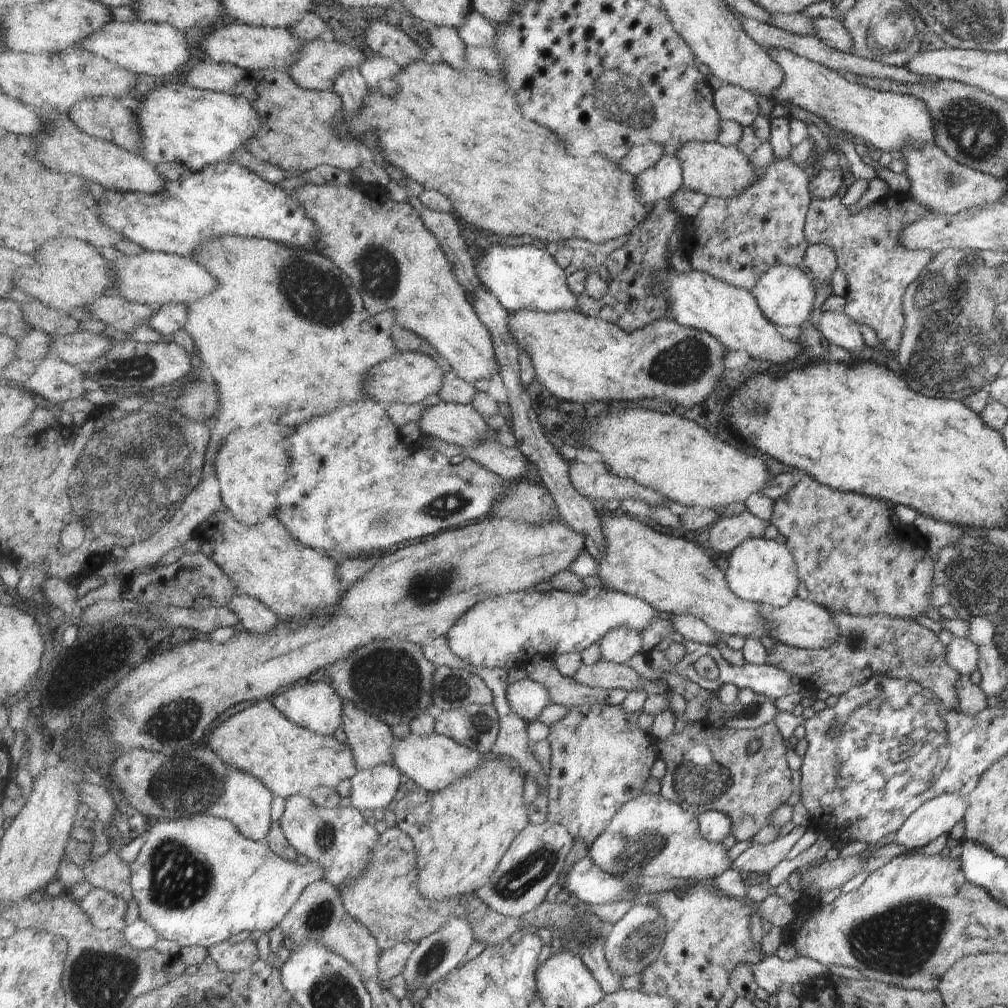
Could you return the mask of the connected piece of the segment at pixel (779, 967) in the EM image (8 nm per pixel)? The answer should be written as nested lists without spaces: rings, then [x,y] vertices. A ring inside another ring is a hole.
[[[767,955],[753,966],[752,974],[757,984],[771,994],[781,982],[783,984],[809,984],[811,977],[829,978],[827,965],[806,959],[794,957],[790,961],[782,961],[773,955]]]

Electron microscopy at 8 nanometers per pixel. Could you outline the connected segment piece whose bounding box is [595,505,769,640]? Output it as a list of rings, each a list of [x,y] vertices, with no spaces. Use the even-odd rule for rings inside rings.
[[[601,505],[597,506],[606,543],[606,549],[595,560],[598,565],[595,574],[602,584],[643,599],[659,611],[695,615],[720,634],[741,634],[745,639],[753,637],[757,640],[763,635],[769,637],[769,626],[760,618],[759,604],[737,598],[725,588],[724,574],[693,542],[671,533],[661,534],[629,514],[608,512]]]

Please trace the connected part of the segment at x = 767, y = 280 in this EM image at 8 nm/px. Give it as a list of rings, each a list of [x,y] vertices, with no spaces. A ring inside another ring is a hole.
[[[773,265],[760,274],[759,280],[753,290],[749,290],[756,300],[761,314],[777,326],[798,326],[809,320],[811,314],[814,292],[812,282],[803,267],[790,267],[787,265]]]

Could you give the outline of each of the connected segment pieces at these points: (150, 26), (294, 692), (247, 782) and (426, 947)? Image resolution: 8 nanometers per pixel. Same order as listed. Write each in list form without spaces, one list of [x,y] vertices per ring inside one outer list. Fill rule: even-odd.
[[[139,20],[109,21],[103,29],[80,42],[80,47],[94,55],[109,59],[136,75],[167,76],[181,72],[191,60],[191,48],[182,30],[170,24]]]
[[[303,680],[294,683],[272,698],[272,701],[293,722],[314,730],[317,734],[332,735],[341,724],[344,724],[344,699],[341,698],[334,686],[327,682]]]
[[[227,765],[224,793],[205,813],[212,817],[229,819],[248,838],[254,841],[265,841],[274,823],[271,818],[271,804],[274,794],[269,787],[256,776],[241,769]]]
[[[449,917],[448,921],[436,933],[431,933],[427,938],[424,938],[410,954],[403,972],[405,986],[414,986],[416,990],[421,986],[430,988],[432,984],[439,982],[465,960],[474,940],[476,938],[473,929],[465,919]]]

